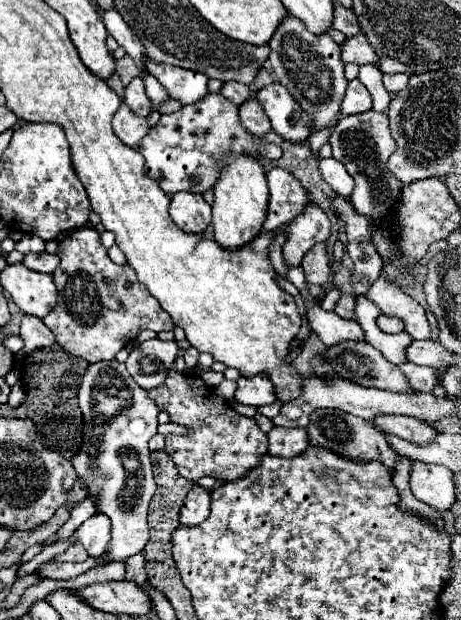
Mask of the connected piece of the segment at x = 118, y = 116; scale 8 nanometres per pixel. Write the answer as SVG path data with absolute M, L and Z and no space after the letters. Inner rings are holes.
M121 102L119 110L117 110L115 116L113 116L113 132L117 134L117 138L119 138L123 144L127 144L127 146L137 148L147 130L149 130L147 118L135 116L135 114L129 110L129 106L127 106L125 102Z

